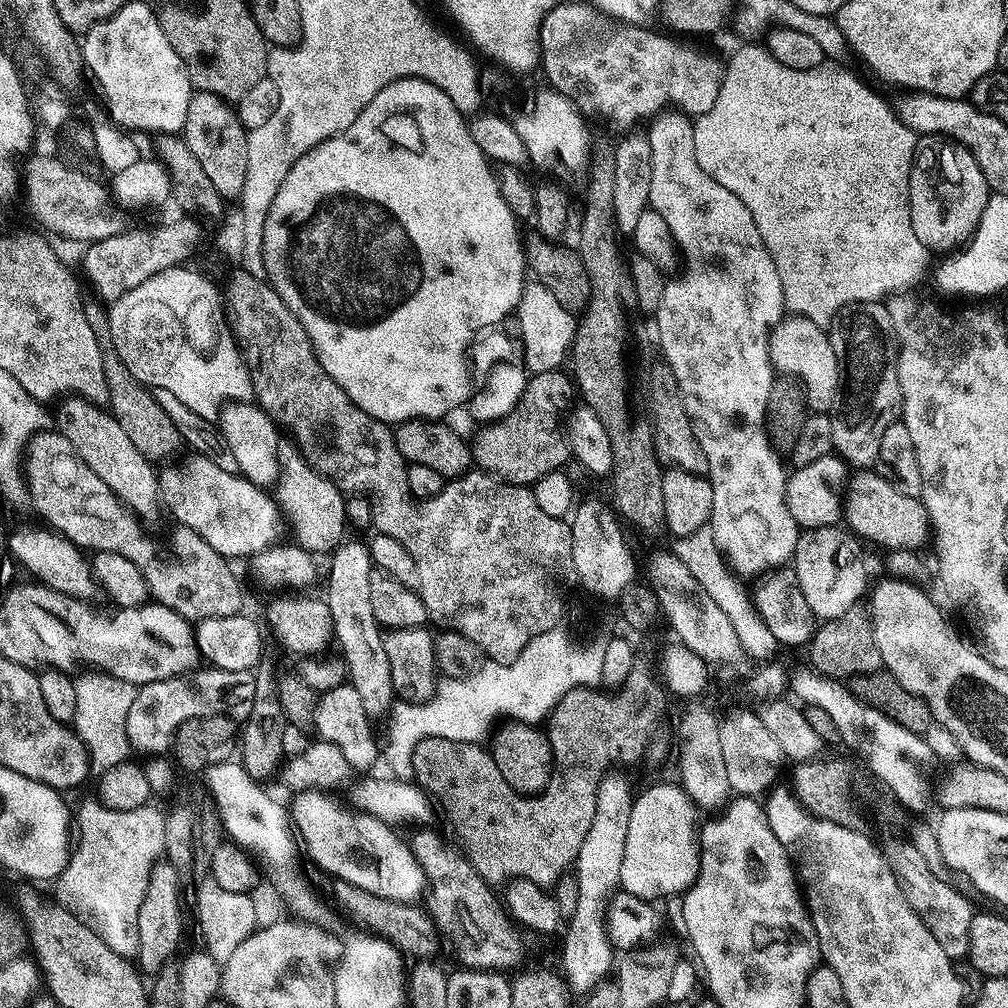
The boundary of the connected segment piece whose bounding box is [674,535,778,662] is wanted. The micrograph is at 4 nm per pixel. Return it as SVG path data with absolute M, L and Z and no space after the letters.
M699 535L677 539L674 554L694 574L700 591L707 594L710 602L714 602L714 606L718 606L718 610L722 610L722 614L726 614L726 618L730 618L730 626L734 626L734 634L738 634L738 642L742 642L745 653L751 659L753 656L756 662L767 661L769 659L768 652L777 651L778 648L774 634L770 634L768 627L756 615L753 601L749 595L747 598L743 586L739 584L741 581L735 575L730 574L730 564L723 553L715 546L703 548L700 545L700 539Z

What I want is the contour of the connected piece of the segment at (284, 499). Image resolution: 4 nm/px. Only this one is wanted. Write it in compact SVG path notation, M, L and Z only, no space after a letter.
M284 438L280 441L280 479L274 494L287 523L289 520L296 527L294 540L301 548L313 554L319 552L328 554L345 537L345 493L309 464L292 438Z

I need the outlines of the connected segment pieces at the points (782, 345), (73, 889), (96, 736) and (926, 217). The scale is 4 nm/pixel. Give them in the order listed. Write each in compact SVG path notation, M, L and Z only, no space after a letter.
M792 314L781 320L772 332L770 358L777 373L791 376L804 385L808 407L812 412L831 413L841 395L838 358L834 358L834 346L828 341L828 333L817 324Z
M99 802L84 804L77 812L75 809L74 828L80 831L80 837L77 840L75 837L67 865L52 886L55 903L74 914L87 928L94 930L116 954L128 959L136 956L137 907L147 888L149 870L164 851L163 826L160 822L151 824L152 816L148 811L147 807L143 807L133 812L119 812Z
M93 675L94 678L78 680L76 685L76 709L72 724L80 741L84 743L87 763L93 773L99 774L129 759L130 745L126 734L126 714L130 714L130 702L134 702L137 685L115 680L112 676Z
M920 136L910 170L910 226L929 250L952 250L969 239L982 218L990 189L974 154L948 138Z

